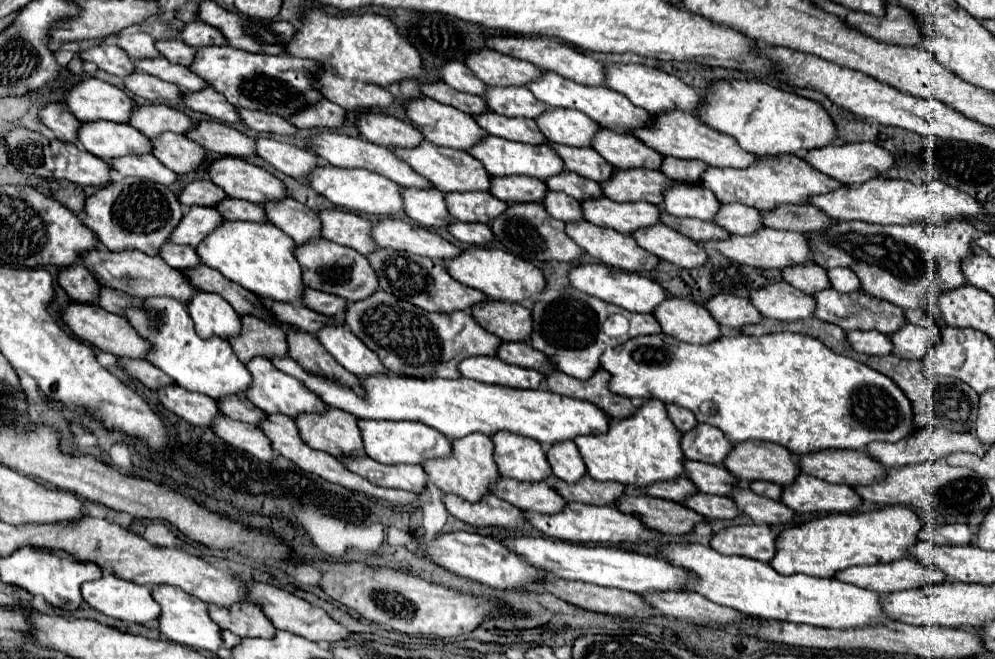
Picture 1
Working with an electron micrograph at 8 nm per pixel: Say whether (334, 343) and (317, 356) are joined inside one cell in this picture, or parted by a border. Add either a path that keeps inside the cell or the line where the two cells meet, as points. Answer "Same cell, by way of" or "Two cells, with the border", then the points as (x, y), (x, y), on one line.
Two cells, with the border (316, 335), (321, 345), (324, 345), (324, 348), (332, 354), (336, 362), (360, 379)

